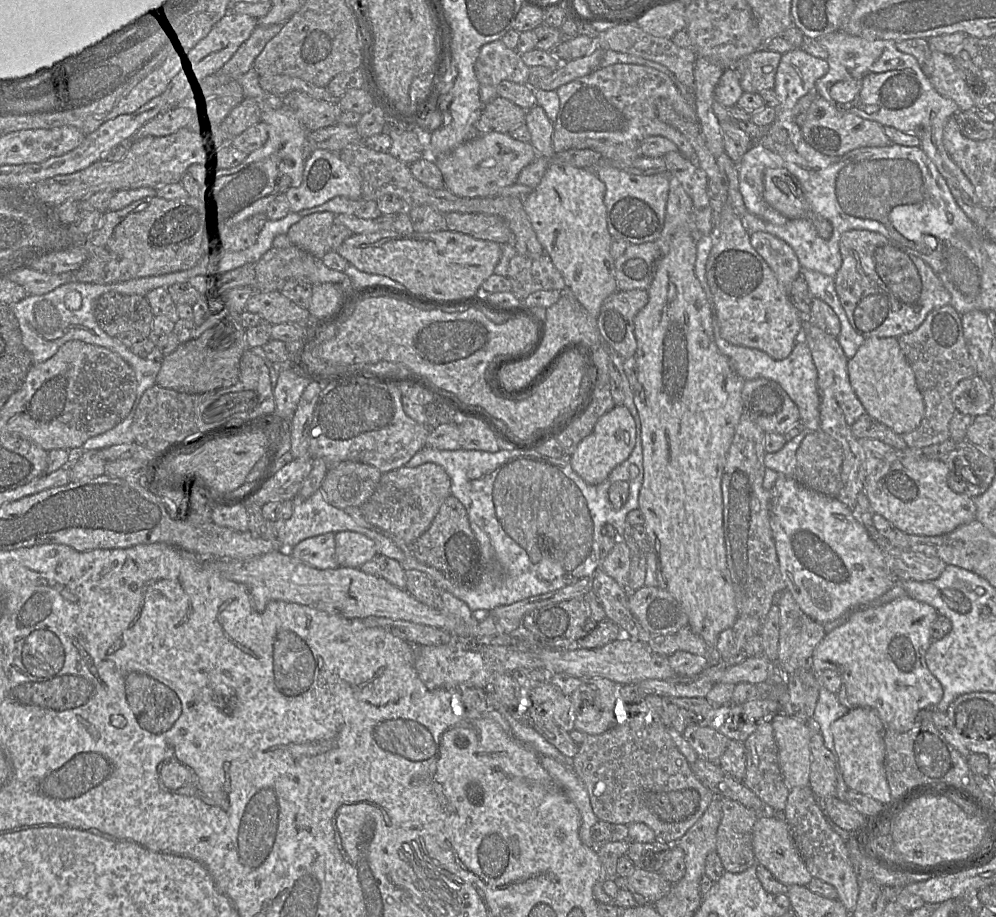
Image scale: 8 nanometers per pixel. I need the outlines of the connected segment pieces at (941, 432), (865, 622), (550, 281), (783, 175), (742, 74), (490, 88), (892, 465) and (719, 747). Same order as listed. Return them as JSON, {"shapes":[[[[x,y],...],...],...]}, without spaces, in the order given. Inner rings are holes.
{"shapes":[[[[950,304],[942,306],[931,311],[916,330],[897,339],[914,371],[925,404],[925,413],[918,428],[901,436],[910,448],[942,443],[950,437],[950,421],[957,412],[951,393],[961,380],[976,374],[965,343],[961,315]]],[[[909,595],[884,605],[855,609],[844,624],[825,634],[813,652],[811,667],[817,674],[826,669],[838,672],[852,708],[872,708],[887,730],[908,731],[923,719],[932,719],[933,710],[943,697],[942,685],[929,671],[925,661],[932,642],[930,627],[938,616],[932,606]]],[[[543,249],[538,259],[516,254],[509,261],[507,278],[512,285],[512,293],[524,300],[531,293],[540,290],[559,290],[567,288],[564,278]]],[[[767,168],[764,171],[764,199],[776,211],[790,219],[810,220],[818,235],[829,239],[832,224],[811,211],[798,179],[785,168]]],[[[760,49],[739,59],[734,68],[744,92],[760,93],[773,89],[782,54]]],[[[501,39],[481,47],[474,70],[483,105],[498,96],[497,87],[501,81],[527,84],[530,73],[530,67],[523,62],[521,55],[515,49],[508,48]]],[[[893,451],[879,468],[866,476],[864,491],[872,511],[883,516],[894,528],[911,535],[940,536],[972,522],[976,517],[973,499],[950,489],[947,484],[948,473],[949,468],[942,460],[911,459],[902,451]]],[[[687,725],[683,736],[700,759],[718,763],[730,739],[706,725]]]]}

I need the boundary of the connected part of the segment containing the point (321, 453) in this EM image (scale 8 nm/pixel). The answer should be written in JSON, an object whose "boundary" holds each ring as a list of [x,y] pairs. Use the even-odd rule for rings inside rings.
{"boundary":[[[363,377],[354,378],[323,385],[309,431],[310,457],[323,459],[329,467],[343,461],[363,463],[384,474],[404,467],[417,452],[426,447],[429,433],[430,428],[427,425],[417,423],[404,412],[400,387]]]}

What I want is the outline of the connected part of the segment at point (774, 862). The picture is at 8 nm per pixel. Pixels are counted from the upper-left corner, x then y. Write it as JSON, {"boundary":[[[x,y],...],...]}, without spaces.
{"boundary":[[[760,816],[753,827],[753,851],[756,862],[767,868],[781,883],[807,886],[812,879],[795,845],[786,821],[774,817]]]}

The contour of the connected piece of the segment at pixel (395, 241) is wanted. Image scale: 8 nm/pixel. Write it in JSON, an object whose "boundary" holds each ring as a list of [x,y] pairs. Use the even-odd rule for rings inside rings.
{"boundary":[[[394,230],[353,234],[336,252],[358,270],[386,276],[404,287],[409,294],[434,302],[451,302],[475,297],[482,283],[500,260],[502,247],[460,232],[442,230],[401,234]]]}

